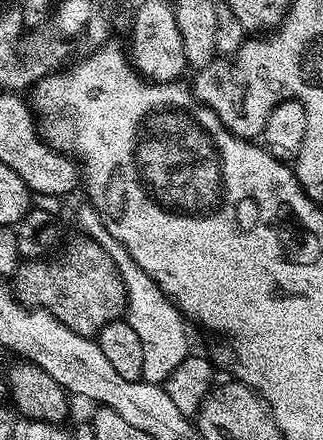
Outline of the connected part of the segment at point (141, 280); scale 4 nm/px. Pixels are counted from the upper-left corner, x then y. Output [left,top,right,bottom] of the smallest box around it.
[76,203,190,385]

